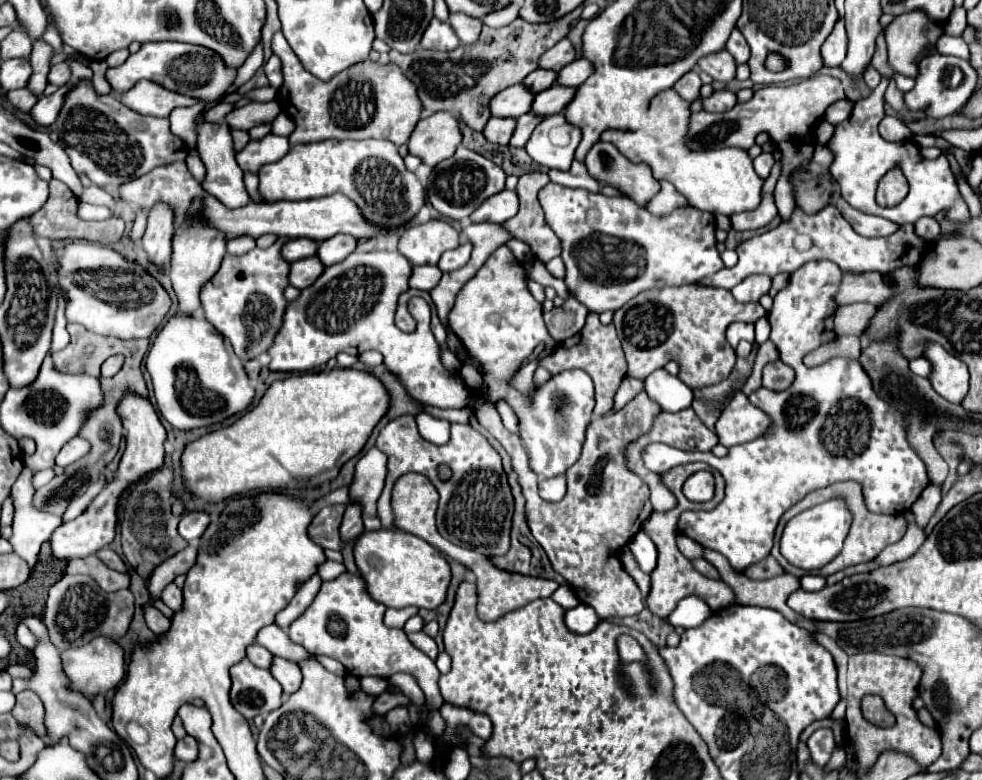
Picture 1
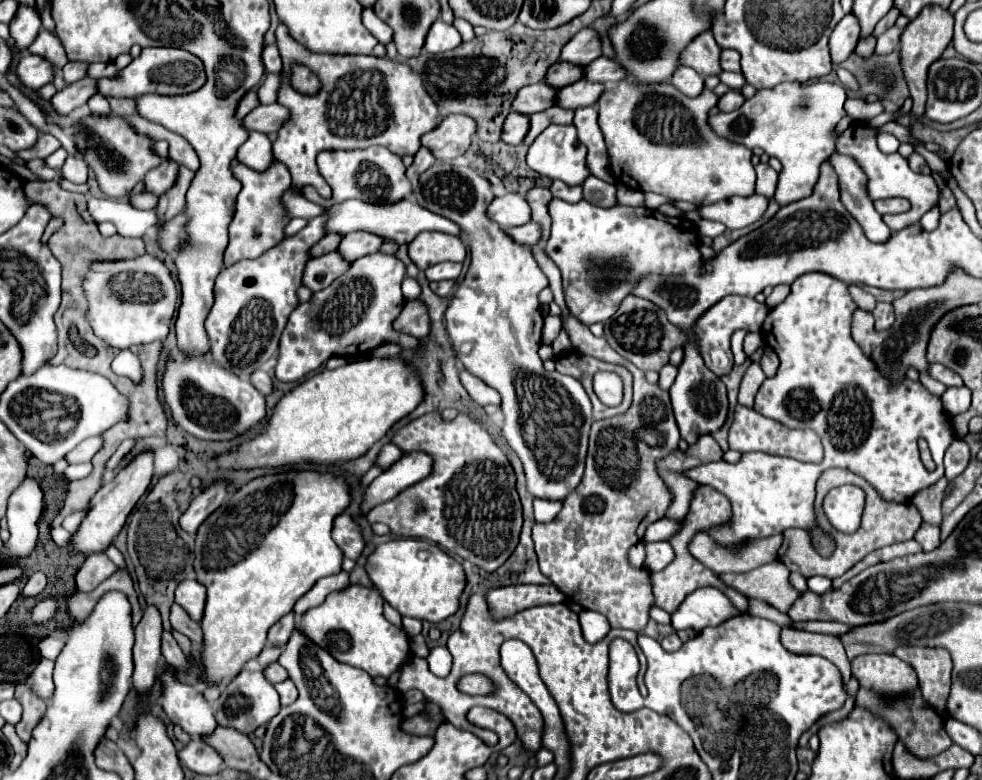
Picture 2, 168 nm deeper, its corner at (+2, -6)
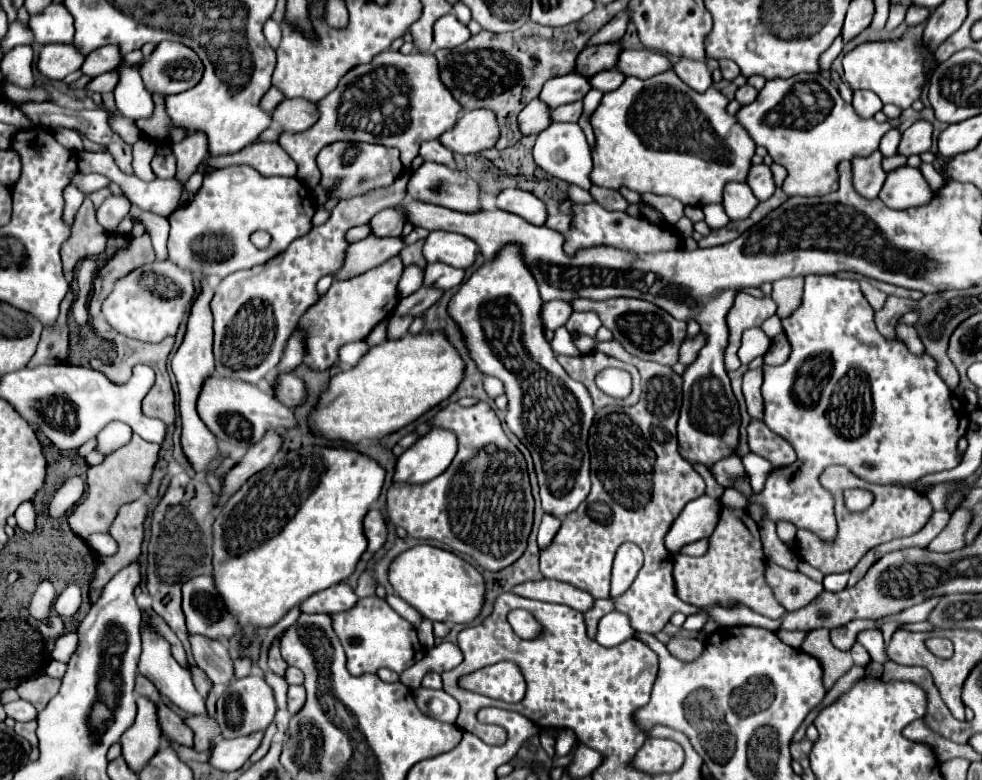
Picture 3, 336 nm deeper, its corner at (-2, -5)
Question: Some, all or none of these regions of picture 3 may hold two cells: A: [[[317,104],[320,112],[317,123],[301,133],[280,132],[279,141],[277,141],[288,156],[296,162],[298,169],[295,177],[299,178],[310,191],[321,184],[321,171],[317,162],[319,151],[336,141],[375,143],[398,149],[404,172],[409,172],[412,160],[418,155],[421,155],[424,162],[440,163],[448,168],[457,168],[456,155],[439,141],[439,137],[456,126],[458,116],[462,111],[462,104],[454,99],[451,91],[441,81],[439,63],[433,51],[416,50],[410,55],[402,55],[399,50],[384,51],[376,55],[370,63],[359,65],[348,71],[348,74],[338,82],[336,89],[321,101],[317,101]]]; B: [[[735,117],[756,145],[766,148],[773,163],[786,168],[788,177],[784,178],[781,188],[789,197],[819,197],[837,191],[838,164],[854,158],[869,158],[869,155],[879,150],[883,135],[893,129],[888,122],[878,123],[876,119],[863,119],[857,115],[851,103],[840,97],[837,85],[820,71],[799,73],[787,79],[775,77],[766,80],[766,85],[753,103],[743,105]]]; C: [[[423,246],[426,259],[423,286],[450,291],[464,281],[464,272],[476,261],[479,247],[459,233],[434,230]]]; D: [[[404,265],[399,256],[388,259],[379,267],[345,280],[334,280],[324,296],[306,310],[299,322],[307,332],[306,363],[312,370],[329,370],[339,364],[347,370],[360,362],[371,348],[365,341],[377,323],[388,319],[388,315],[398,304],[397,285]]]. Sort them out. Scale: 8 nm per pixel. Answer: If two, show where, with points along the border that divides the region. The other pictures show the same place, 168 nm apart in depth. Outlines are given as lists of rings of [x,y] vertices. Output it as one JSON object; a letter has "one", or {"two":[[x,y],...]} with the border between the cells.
{"A":{"two":[[438,139],[426,139],[418,147],[419,154]]},"B":"one","C":{"two":[[427,263],[442,261],[465,269]]},"D":{"two":[[364,340],[352,340],[346,343],[338,351],[338,362]]}}

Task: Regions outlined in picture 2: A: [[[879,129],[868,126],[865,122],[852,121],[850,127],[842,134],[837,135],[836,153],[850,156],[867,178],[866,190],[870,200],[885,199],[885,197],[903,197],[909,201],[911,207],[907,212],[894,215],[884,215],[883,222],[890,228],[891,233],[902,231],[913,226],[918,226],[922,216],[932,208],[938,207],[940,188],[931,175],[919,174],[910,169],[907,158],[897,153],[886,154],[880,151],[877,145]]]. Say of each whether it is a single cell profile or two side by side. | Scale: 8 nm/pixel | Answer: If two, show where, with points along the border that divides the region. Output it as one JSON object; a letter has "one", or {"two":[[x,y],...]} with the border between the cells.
{"A":"one"}

